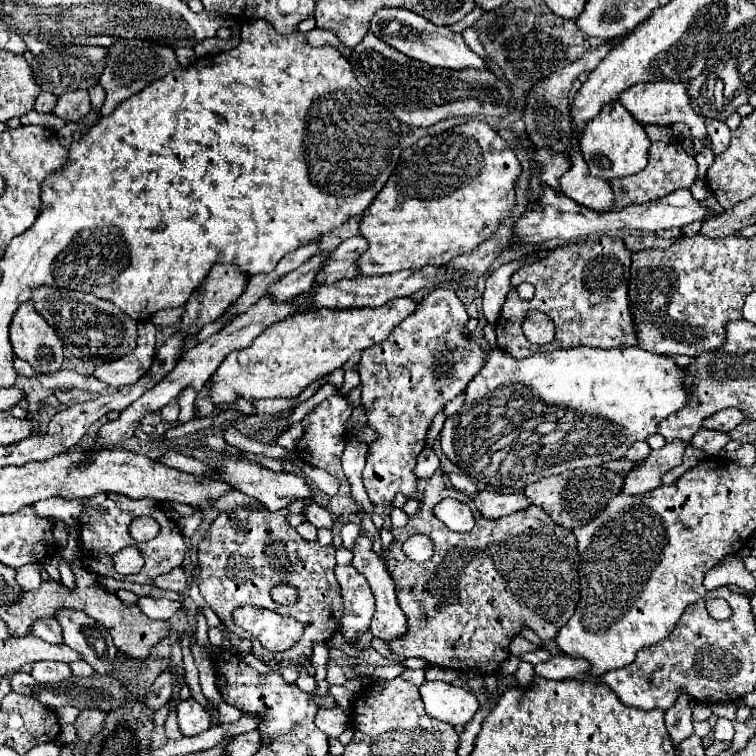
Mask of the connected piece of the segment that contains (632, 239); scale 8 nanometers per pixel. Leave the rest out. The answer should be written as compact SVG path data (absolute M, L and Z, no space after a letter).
M627 235L623 237L623 241L631 253L643 251L643 249L667 249L673 243L673 239L663 239L655 235Z

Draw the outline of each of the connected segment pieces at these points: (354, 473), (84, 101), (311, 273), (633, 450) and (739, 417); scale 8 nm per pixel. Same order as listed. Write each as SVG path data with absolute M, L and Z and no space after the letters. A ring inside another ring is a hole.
M351 437L347 441L347 449L343 453L343 471L351 483L351 491L353 491L353 497L355 501L365 509L365 513L369 513L373 523L376 526L378 532L383 528L384 520L381 516L373 512L373 503L369 501L369 497L365 495L365 487L361 483L361 471L363 471L363 465L365 465L365 457L367 457L367 443L357 439L357 437Z
M67 91L58 96L53 113L63 121L83 121L85 115L91 111L91 101L87 91Z
M323 253L323 255L313 255L305 265L297 267L297 269L291 271L289 275L285 275L285 277L281 277L279 281L275 281L273 285L269 285L267 295L277 297L277 301L291 301L291 297L297 297L297 295L309 291L311 285L313 285L315 273L317 273L317 269L323 265L325 257L327 257L327 253Z
M637 441L637 443L633 443L631 447L629 447L629 453L625 455L629 461L635 461L635 463L641 463L641 461L645 461L647 457L649 457L649 453L651 453L651 449L649 449L649 445L645 443L645 441Z
M723 409L723 411L717 411L715 415L707 417L701 427L703 429L711 429L711 431L723 431L723 433L729 433L731 429L735 429L739 423L743 423L743 413L739 409Z

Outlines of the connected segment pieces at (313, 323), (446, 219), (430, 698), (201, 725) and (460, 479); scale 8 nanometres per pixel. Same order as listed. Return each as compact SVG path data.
M401 297L375 309L317 309L295 313L293 317L267 327L249 347L233 351L225 357L209 379L211 403L233 403L239 397L247 401L267 397L299 397L307 385L343 367L343 363L357 351L381 343L391 333L393 325L413 313L415 307L417 303L413 299Z
M471 119L445 133L419 139L401 153L393 177L389 177L385 189L381 189L373 205L369 205L367 213L361 217L359 233L367 239L369 247L359 259L359 275L389 275L403 269L417 271L425 265L441 267L453 257L473 251L511 215L515 207L515 179L519 173L521 163L513 149L485 121Z
M425 681L419 687L419 695L425 703L425 713L429 717L445 721L453 727L467 725L479 709L475 693L443 681Z
M195 699L181 701L177 705L177 721L179 721L181 733L187 735L187 737L193 737L193 735L207 731L211 727L209 717L211 715L205 713L205 709Z
M451 473L449 479L451 479L453 487L459 489L459 491L463 491L463 493L475 493L475 491L477 491L475 483L473 483L469 477L465 477L465 475L455 475L455 473Z

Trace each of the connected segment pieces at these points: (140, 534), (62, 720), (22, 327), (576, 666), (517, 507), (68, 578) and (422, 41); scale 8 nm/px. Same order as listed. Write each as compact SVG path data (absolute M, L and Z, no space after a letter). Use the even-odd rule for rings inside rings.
M137 517L129 527L133 539L137 542L146 542L159 533L159 523L153 517Z
M59 707L57 711L57 717L59 717L59 725L69 725L69 723L75 723L75 719L79 717L79 709L77 707Z
M29 301L17 309L9 325L9 337L15 357L33 365L37 373L55 373L61 369L63 341Z
M557 655L551 657L547 663L535 665L535 675L545 677L545 679L569 679L569 677L579 677L585 675L589 669L589 663L579 657L569 657L569 655Z
M483 491L483 493L477 493L473 501L485 519L501 519L515 511L523 511L531 505L531 501L523 493L503 495L503 493Z
M59 559L59 571L61 571L61 581L63 581L63 585L65 585L65 587L69 587L69 589L75 589L73 571L71 571L71 567L69 567L63 559Z
M381 9L371 19L371 33L375 33L381 41L391 45L393 49L401 51L403 55L429 63L433 67L445 67L445 69L483 69L485 61L469 49L469 45L463 41L461 33L451 31L449 27L437 27L425 17L411 13L407 9Z

